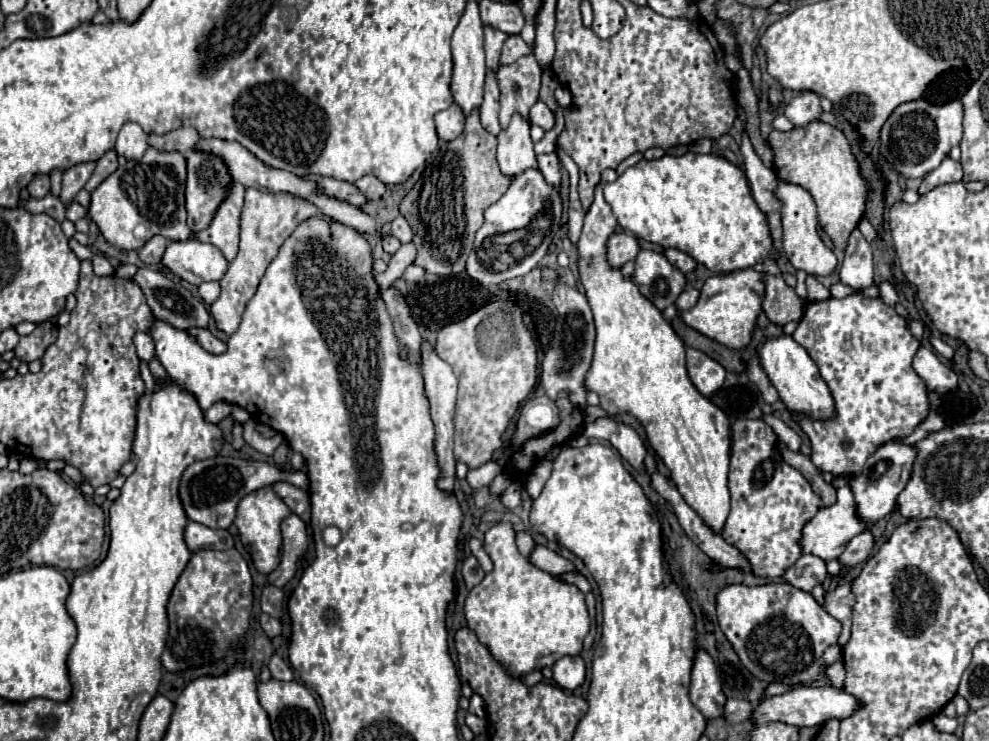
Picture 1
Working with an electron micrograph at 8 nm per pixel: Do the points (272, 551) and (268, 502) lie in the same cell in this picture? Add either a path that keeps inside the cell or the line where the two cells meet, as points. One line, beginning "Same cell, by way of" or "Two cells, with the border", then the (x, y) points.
Same cell, by way of (275, 527)

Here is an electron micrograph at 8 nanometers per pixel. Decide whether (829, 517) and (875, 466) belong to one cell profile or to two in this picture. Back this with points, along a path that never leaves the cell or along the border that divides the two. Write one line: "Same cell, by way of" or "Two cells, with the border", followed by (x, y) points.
Two cells, with the border (848, 483), (850, 484), (850, 487), (853, 489), (853, 494), (857, 505), (857, 514), (863, 520), (865, 520), (865, 522), (868, 522), (872, 525)

